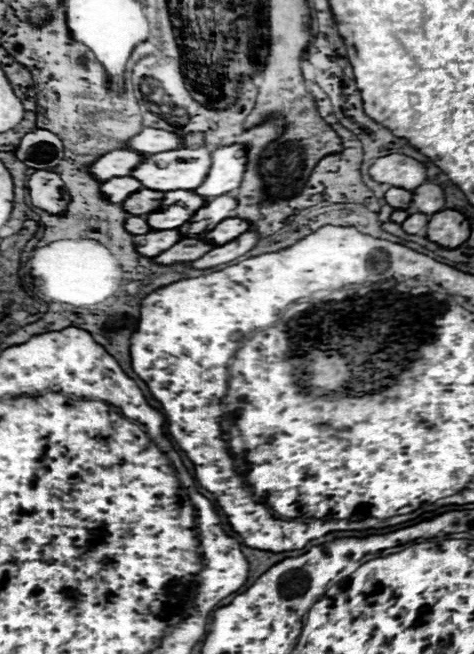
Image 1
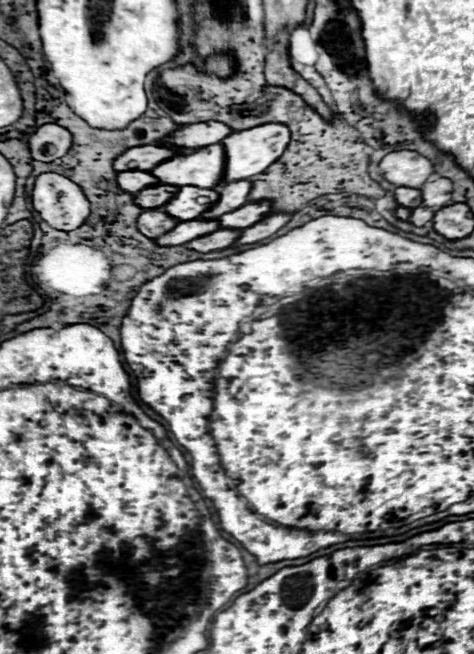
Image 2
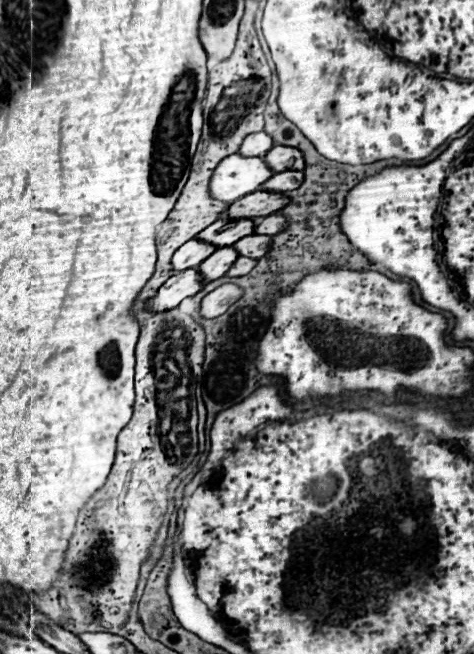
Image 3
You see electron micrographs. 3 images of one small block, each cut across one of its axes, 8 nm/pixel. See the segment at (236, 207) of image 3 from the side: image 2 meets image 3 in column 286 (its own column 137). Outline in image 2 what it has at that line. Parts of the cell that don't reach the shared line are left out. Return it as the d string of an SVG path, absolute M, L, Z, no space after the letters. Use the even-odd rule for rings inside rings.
M156 184L156 186L150 186L150 188L144 188L142 192L136 194L134 202L146 210L152 210L152 208L160 208L164 206L168 200L174 198L174 194L178 192L180 188L174 188L174 186L168 186L168 184Z

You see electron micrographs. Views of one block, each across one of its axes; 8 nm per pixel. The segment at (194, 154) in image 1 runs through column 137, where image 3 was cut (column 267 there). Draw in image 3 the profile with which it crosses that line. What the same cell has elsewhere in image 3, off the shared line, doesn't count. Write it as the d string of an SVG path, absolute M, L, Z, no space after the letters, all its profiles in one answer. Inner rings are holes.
M230 154L218 162L210 180L210 196L214 200L232 202L252 194L268 180L274 172L264 164L262 158L244 158Z

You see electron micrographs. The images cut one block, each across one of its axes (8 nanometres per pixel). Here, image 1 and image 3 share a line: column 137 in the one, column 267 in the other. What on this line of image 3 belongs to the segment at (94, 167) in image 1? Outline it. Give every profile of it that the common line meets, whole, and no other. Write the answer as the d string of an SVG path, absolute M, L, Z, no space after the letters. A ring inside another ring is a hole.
M274 146L272 150L266 152L264 162L274 172L284 172L288 168L300 168L300 170L304 168L302 152L296 148L290 148L290 146Z

